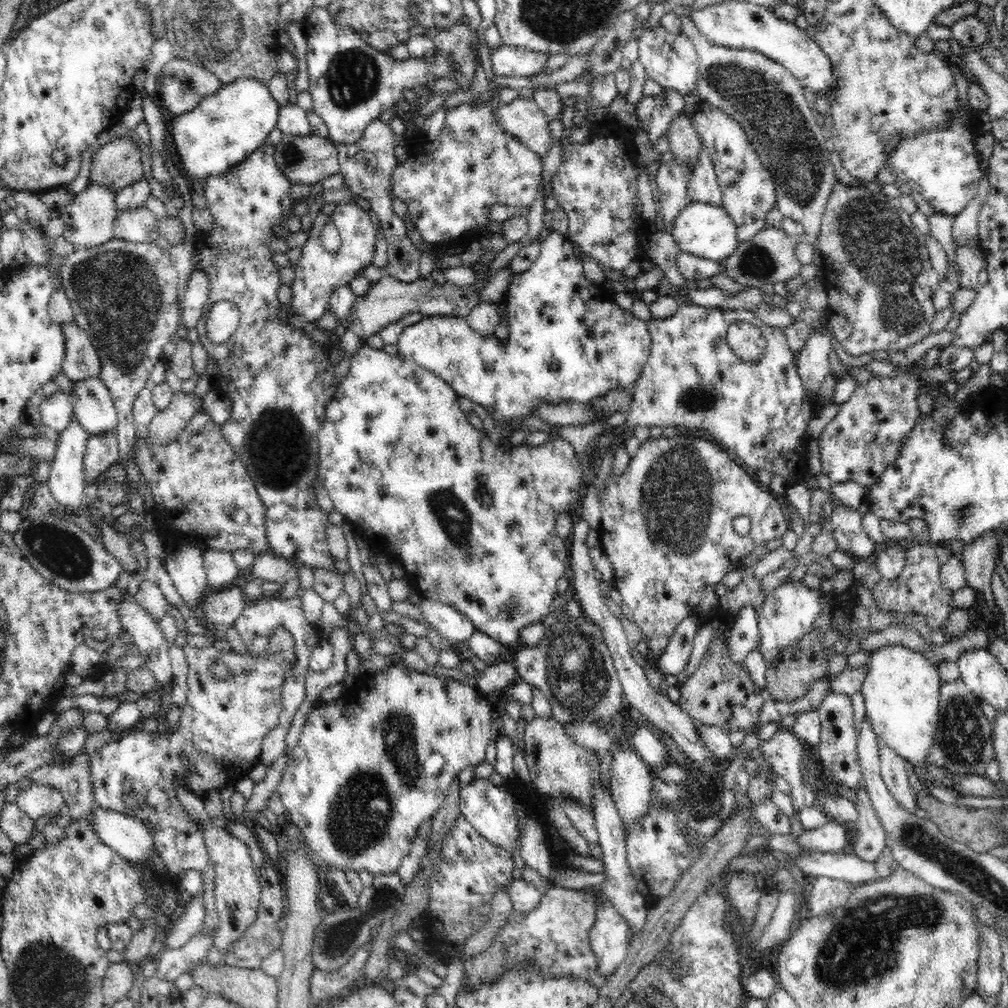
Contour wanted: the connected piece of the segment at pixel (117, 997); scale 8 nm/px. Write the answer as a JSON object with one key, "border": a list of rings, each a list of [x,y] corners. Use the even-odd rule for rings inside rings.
{"border":[[[110,963],[104,975],[101,994],[104,1005],[113,1007],[116,1002],[129,998],[134,983],[135,967],[129,963]]]}

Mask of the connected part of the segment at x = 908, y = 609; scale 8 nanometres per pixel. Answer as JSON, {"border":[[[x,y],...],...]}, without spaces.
{"border":[[[916,541],[909,542],[905,554],[905,566],[896,581],[888,581],[882,577],[872,590],[876,604],[881,610],[894,613],[916,613],[924,615],[928,621],[930,632],[941,631],[943,622],[948,618],[949,612],[954,609],[949,600],[954,592],[942,588],[940,583],[941,566],[936,556],[935,548]]]}

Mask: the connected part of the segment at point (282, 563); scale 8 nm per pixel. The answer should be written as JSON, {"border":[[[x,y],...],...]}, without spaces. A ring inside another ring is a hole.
{"border":[[[262,554],[262,556],[257,556],[251,569],[253,575],[251,579],[284,586],[298,577],[299,566],[275,554]]]}

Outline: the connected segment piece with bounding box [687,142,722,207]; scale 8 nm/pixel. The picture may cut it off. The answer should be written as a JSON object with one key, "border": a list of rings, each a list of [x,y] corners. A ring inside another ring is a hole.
{"border":[[[703,142],[698,158],[692,176],[690,176],[690,180],[687,180],[687,197],[697,203],[722,207],[722,191],[717,182],[712,159],[707,155]]]}

